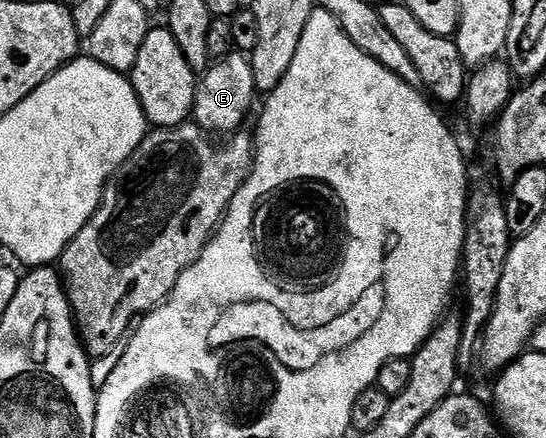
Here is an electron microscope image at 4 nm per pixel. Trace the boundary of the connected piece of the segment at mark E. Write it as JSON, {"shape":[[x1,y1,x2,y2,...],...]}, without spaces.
{"shape":[[232,53,224,59,216,59,202,72,195,89,195,109,193,121,215,137,227,137,238,132,247,119,251,106,255,103,257,92,253,81,253,65,243,53]]}

